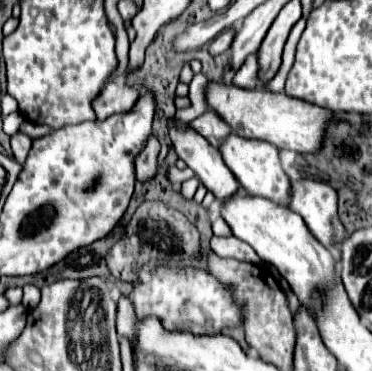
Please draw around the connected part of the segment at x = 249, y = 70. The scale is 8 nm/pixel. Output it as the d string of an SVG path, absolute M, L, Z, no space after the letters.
M257 54L249 56L245 60L245 64L237 70L237 74L233 76L233 84L241 86L241 88L261 88L261 82L257 78L259 74L259 64L257 64Z

